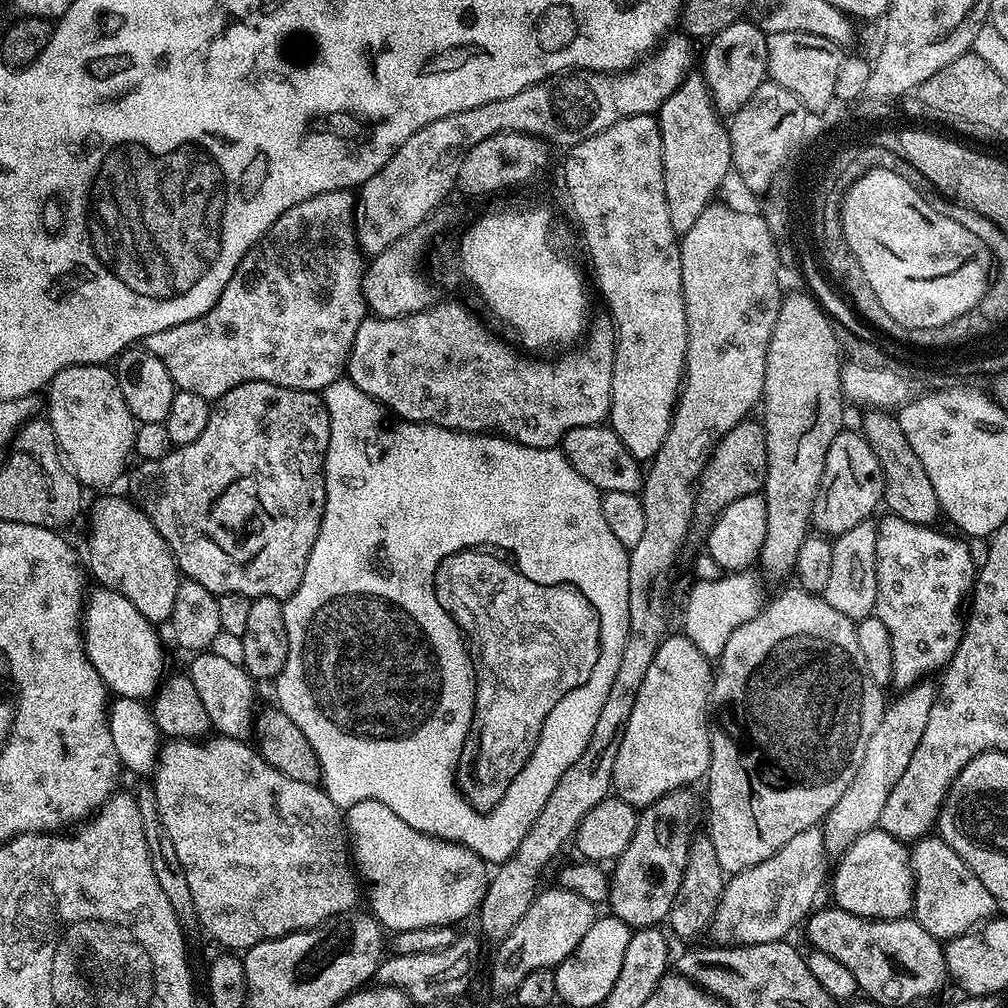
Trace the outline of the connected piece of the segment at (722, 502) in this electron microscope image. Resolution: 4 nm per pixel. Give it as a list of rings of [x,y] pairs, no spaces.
[[[746,418],[738,426],[734,426],[734,430],[727,432],[712,451],[698,485],[694,517],[697,529],[711,528],[712,523],[722,514],[722,510],[730,506],[730,502],[738,502],[738,498],[743,496],[763,493],[768,473],[766,434],[763,423],[759,419],[752,419]]]

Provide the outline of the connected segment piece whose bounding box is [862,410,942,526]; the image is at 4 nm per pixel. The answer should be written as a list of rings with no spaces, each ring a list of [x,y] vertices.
[[[872,410],[862,425],[864,436],[867,437],[880,465],[884,470],[884,498],[883,503],[888,504],[887,511],[893,516],[906,518],[906,522],[915,524],[935,525],[936,519],[941,519],[938,494],[934,494],[934,486],[923,468],[922,462],[918,462],[918,454],[906,442],[906,434],[902,434],[902,426],[899,419],[888,410]]]

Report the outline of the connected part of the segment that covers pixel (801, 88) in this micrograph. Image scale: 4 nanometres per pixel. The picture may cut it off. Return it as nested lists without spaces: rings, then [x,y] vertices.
[[[774,34],[768,36],[768,76],[771,83],[786,86],[806,107],[832,104],[841,55],[841,45],[814,34]]]

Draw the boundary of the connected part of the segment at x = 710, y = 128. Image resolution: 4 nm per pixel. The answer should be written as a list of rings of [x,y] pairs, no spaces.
[[[689,74],[662,102],[658,113],[662,134],[662,170],[666,182],[666,206],[670,210],[670,226],[683,234],[698,222],[702,213],[710,207],[712,195],[719,190],[733,171],[730,138],[725,121],[717,111],[703,75]]]

